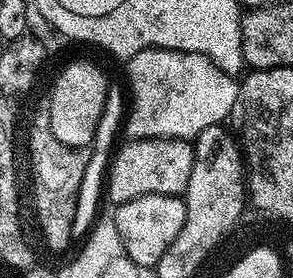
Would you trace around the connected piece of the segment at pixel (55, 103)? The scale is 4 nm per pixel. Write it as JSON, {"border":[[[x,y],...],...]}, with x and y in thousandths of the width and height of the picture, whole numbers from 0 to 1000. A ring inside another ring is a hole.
{"border":[[[270,212],[259,227],[229,227],[201,255],[188,302],[174,313],[174,345],[154,356],[167,392],[167,450],[195,507],[253,529],[311,529],[324,511],[334,435],[358,388],[372,277],[324,227],[294,227]]]}

